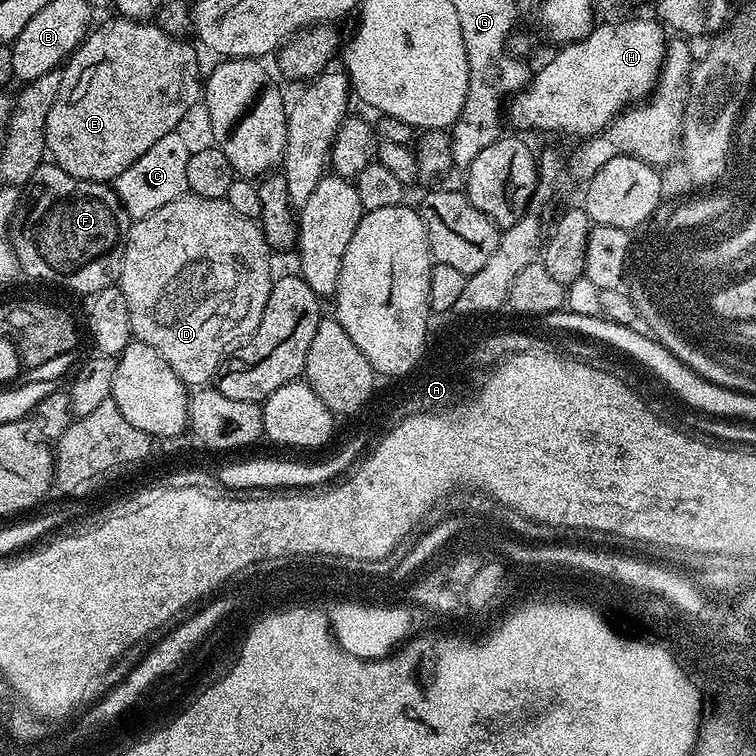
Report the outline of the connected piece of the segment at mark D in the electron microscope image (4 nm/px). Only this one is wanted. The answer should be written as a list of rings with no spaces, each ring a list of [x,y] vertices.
[[[185,194],[174,202],[166,202],[166,206],[154,210],[154,214],[146,214],[146,218],[132,220],[128,225],[128,236],[124,240],[124,257],[120,267],[118,287],[122,290],[122,294],[126,294],[126,306],[130,306],[130,326],[133,337],[146,342],[146,346],[154,346],[154,350],[158,350],[158,354],[166,358],[170,370],[174,370],[176,377],[186,386],[207,385],[215,377],[216,371],[220,369],[220,364],[229,351],[252,336],[254,330],[258,330],[258,322],[262,322],[262,314],[266,310],[266,302],[270,298],[274,279],[271,255],[273,256],[273,253],[268,247],[259,223],[246,218],[243,214],[238,214],[238,210],[230,206],[227,198],[215,200]]]

